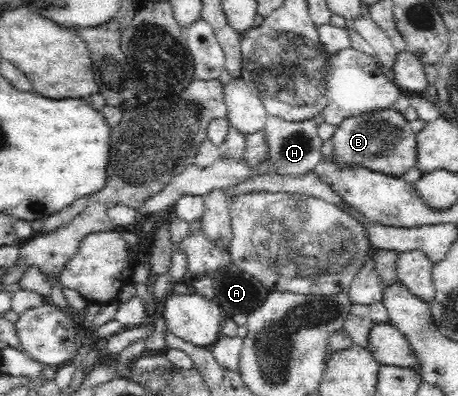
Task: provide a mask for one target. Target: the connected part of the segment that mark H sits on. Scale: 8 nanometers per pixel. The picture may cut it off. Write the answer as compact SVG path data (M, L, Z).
M267 115L265 127L263 128L263 140L265 140L268 150L267 164L269 164L269 172L279 174L282 177L297 178L313 171L314 167L322 161L320 148L322 148L323 140L318 137L317 128L318 124L312 118L304 122L284 122L276 116Z

